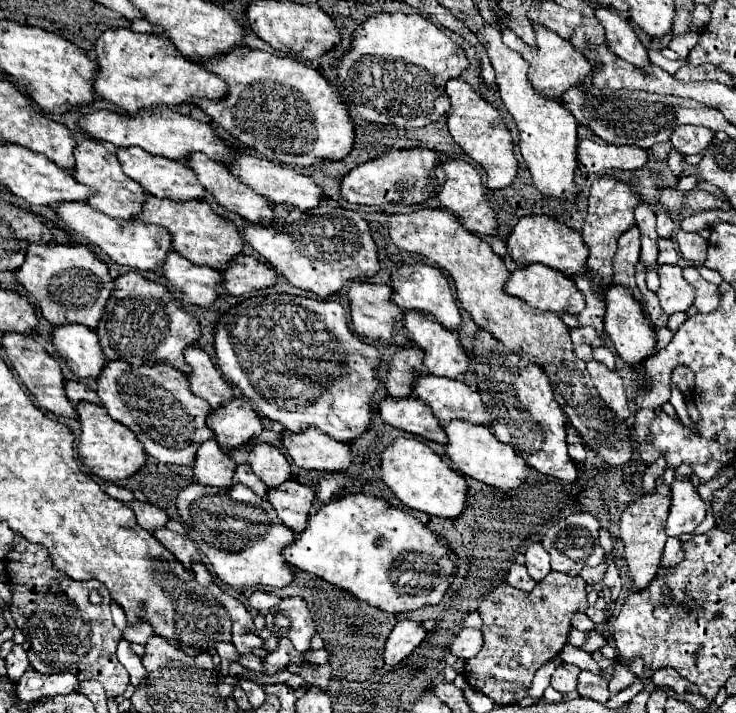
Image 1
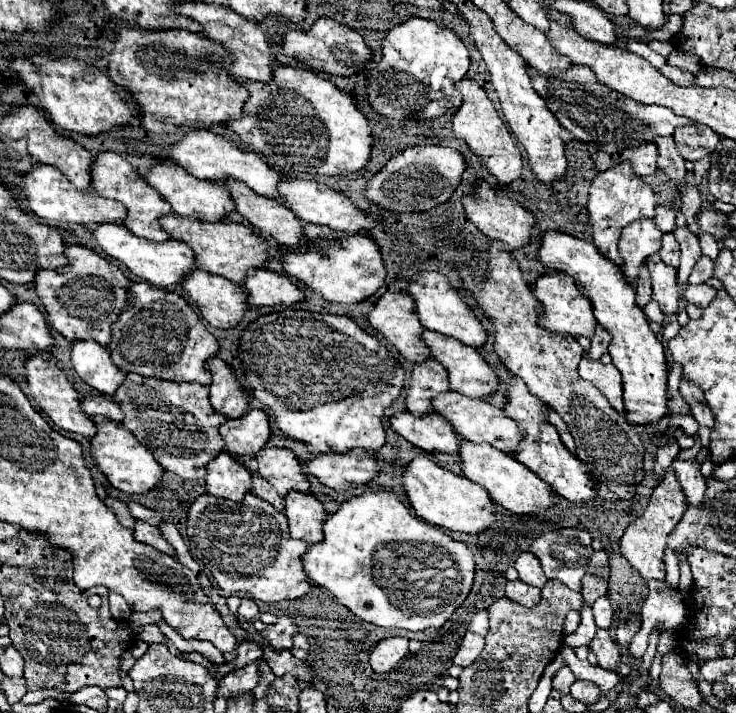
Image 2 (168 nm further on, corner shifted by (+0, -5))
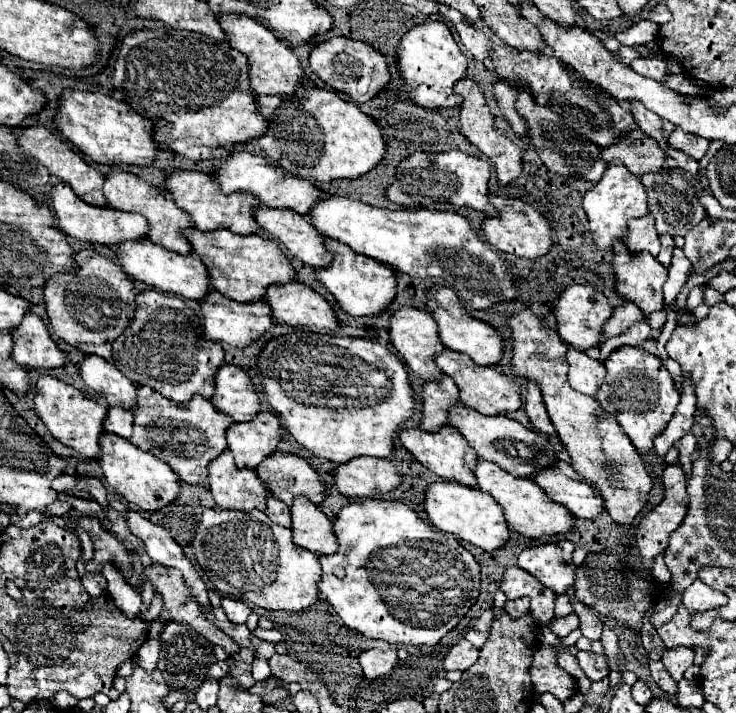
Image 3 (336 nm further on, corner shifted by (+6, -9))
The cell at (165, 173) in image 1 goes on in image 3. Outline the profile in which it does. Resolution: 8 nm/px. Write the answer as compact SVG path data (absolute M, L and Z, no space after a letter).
M175 171L167 179L167 189L173 201L191 215L197 229L211 231L211 229L229 229L237 235L253 235L259 229L259 223L255 219L255 209L259 207L259 201L245 191L235 191L225 195L219 185L213 181L207 173L197 171Z

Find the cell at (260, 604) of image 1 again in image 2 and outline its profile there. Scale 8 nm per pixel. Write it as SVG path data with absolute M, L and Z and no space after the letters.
M243 599L243 601L241 601L241 607L239 607L239 615L241 615L243 619L253 621L253 619L259 617L259 607L255 605L253 599Z

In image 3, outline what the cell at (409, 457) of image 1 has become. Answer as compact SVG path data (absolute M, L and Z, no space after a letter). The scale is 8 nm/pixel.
M437 481L427 487L425 509L435 529L443 533L453 533L459 539L481 547L487 553L493 553L509 541L509 527L503 517L503 507L491 495L479 489L459 485L457 481Z

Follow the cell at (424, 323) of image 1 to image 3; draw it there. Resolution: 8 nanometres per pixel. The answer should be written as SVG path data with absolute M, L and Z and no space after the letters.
M451 349L441 351L435 357L435 361L437 361L439 369L457 383L459 393L461 393L461 403L465 407L471 407L483 415L505 415L509 411L521 409L521 405L523 405L521 403L521 389L513 377L497 373L493 367L487 367L487 369L475 367L475 363L471 363L471 359L467 359L467 355L455 353Z

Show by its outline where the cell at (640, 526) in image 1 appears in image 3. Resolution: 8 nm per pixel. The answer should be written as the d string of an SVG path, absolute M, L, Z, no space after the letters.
M679 463L667 465L665 471L663 471L663 485L665 485L665 497L663 497L663 501L649 515L645 515L641 519L637 535L635 535L637 549L639 549L641 557L643 557L643 565L645 567L651 567L653 561L655 561L655 557L667 549L669 535L683 523L683 519L687 515L687 507L689 507L689 495L685 491L685 487L687 487L687 475L683 471L683 465L679 465Z

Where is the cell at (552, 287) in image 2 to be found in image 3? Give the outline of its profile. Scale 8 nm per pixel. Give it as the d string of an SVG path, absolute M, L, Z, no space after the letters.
M571 285L569 289L565 289L559 299L553 305L553 315L557 319L557 333L563 339L563 343L579 349L579 351L587 351L591 347L599 347L603 343L601 333L603 333L603 325L605 321L613 315L613 303L609 301L607 295L603 295L601 291L597 291L591 285Z

